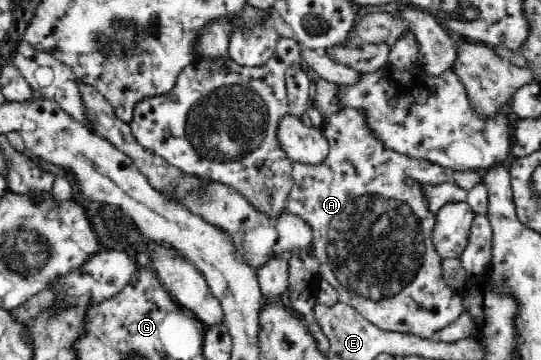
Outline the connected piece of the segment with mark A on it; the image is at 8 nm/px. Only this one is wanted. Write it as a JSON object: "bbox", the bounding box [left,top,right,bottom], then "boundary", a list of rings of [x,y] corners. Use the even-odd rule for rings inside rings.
{"bbox":[284,107,465,339],"boundary":[[[347,107],[333,112],[330,116],[328,120],[322,122],[322,126],[320,127],[328,143],[327,155],[323,158],[323,161],[314,164],[301,162],[299,160],[291,161],[292,184],[284,205],[291,213],[297,214],[307,220],[309,226],[313,228],[313,247],[315,248],[315,258],[320,263],[321,277],[327,280],[337,290],[339,301],[353,306],[359,313],[363,314],[368,321],[371,321],[373,325],[376,325],[376,327],[380,329],[385,329],[386,331],[401,331],[402,333],[417,335],[423,339],[429,339],[439,331],[439,329],[448,327],[451,323],[457,321],[465,311],[465,307],[463,307],[463,295],[457,291],[457,289],[451,287],[450,284],[446,282],[446,279],[443,278],[442,259],[441,256],[439,256],[439,252],[435,250],[432,238],[436,224],[436,213],[432,212],[430,207],[427,206],[429,202],[427,202],[427,196],[425,194],[427,186],[438,186],[443,185],[443,183],[453,182],[454,171],[424,159],[415,159],[408,155],[395,153],[383,147],[383,144],[377,141],[376,137],[371,135],[371,132],[367,126],[365,126],[365,118],[363,118],[359,110]],[[407,176],[414,179],[414,183],[411,186],[404,182],[404,177]]]}

